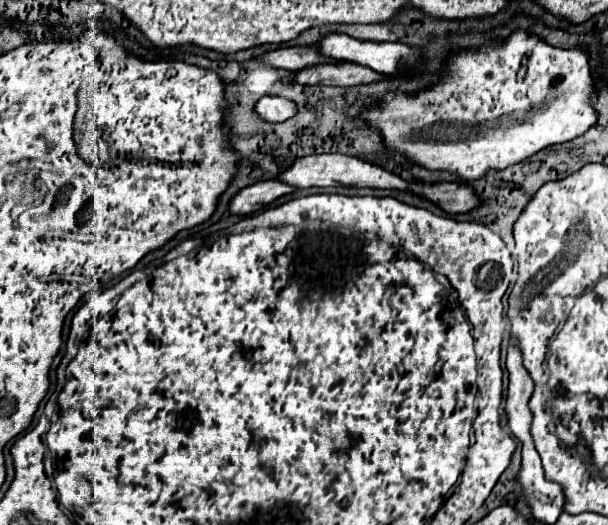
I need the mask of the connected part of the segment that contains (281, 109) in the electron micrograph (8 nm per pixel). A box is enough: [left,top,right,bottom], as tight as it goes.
[256,95,298,121]

